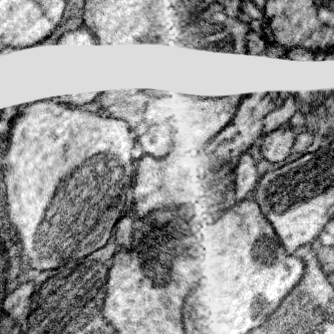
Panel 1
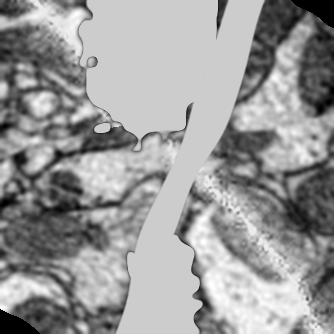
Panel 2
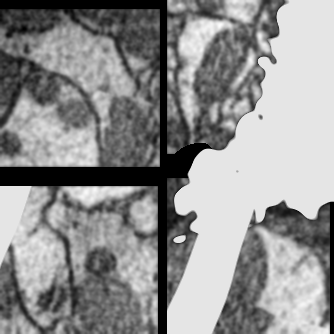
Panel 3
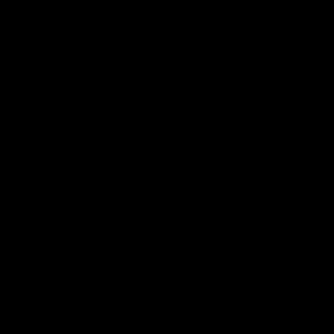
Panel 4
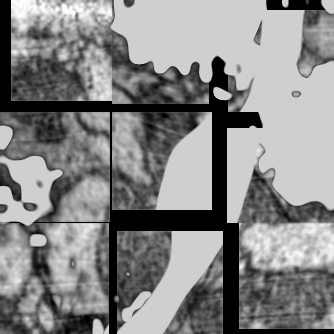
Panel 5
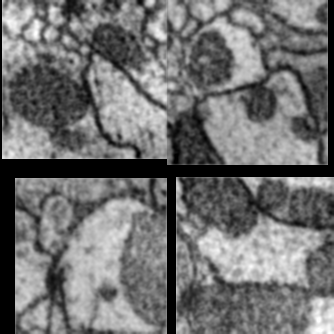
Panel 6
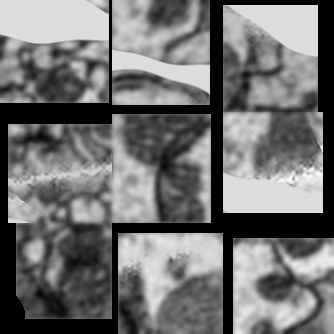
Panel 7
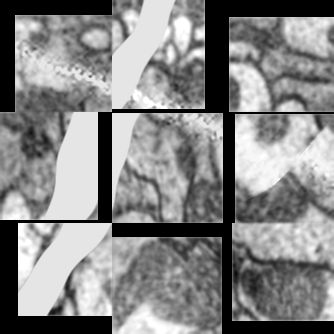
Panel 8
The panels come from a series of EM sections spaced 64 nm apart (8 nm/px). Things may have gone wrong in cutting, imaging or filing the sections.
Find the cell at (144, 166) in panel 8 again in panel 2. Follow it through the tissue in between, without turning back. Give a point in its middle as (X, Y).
(83, 180)

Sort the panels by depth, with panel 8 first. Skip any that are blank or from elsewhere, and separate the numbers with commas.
8, 7, 6, 5, 3, 2, 1

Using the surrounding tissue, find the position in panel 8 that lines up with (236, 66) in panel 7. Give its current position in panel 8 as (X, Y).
(155, 244)

